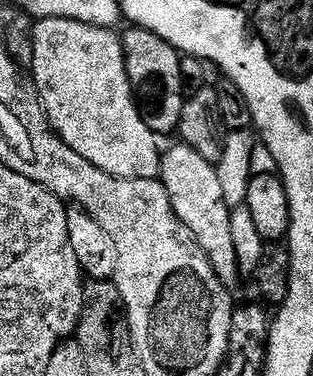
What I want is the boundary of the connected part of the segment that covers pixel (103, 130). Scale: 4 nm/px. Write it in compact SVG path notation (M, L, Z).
M63 17L36 20L33 24L31 78L37 85L49 123L57 136L79 153L79 157L87 157L91 165L120 179L155 179L160 176L163 151L157 148L158 136L143 121L141 110L133 98L125 54L116 30Z

